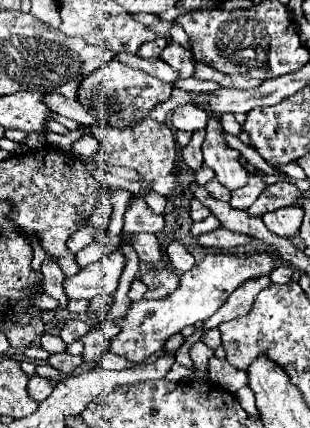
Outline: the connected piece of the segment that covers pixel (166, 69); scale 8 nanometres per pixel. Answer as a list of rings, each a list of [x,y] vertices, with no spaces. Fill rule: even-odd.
[[[120,53],[120,55],[116,55],[116,59],[118,59],[120,63],[124,63],[124,65],[128,65],[128,67],[140,69],[140,71],[144,71],[144,73],[148,73],[148,75],[154,75],[154,77],[166,81],[166,83],[174,83],[174,81],[180,77],[176,69],[172,69],[170,65],[166,65],[166,61],[162,61],[162,59],[158,59],[158,57],[156,57],[156,59],[142,59],[142,57],[138,57],[138,55]]]

